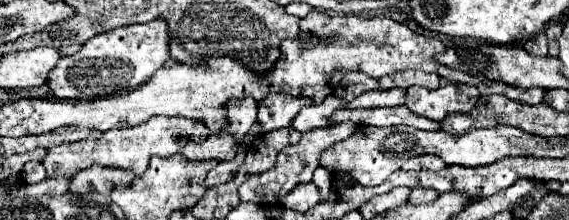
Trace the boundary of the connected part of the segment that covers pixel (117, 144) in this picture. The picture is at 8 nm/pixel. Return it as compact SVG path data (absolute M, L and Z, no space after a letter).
M151 117L149 121L137 125L137 127L127 127L127 129L109 129L107 133L99 137L89 137L77 143L65 143L51 147L47 157L43 159L43 165L47 169L47 177L53 179L73 179L81 169L87 169L91 165L103 165L103 167L119 167L125 171L131 171L133 175L143 175L149 167L149 157L159 155L159 157L169 157L175 153L181 153L179 143L175 141L177 137L193 139L193 141L203 141L209 135L209 129L203 121L195 119L183 119L183 117Z

